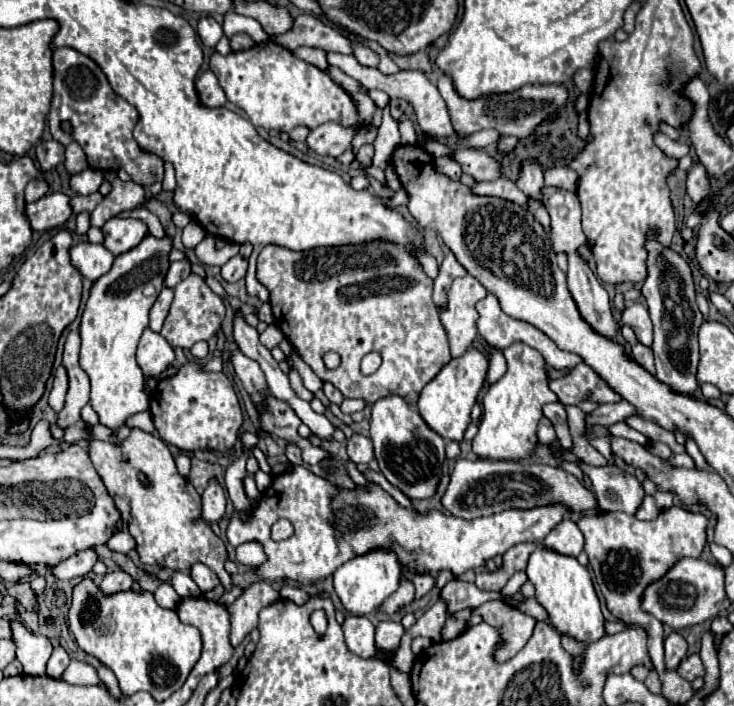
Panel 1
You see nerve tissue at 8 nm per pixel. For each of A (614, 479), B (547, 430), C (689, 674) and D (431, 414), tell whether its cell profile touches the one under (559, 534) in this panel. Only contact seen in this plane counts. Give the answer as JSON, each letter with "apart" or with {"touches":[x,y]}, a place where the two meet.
{"A":"apart","B":"apart","C":"apart","D":"apart"}

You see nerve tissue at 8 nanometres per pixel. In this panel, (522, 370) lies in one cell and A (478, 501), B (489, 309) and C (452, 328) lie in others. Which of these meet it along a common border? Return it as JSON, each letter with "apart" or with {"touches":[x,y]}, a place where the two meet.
{"A":{"touches":[496,460]},"B":{"touches":[529,346]},"C":"apart"}

